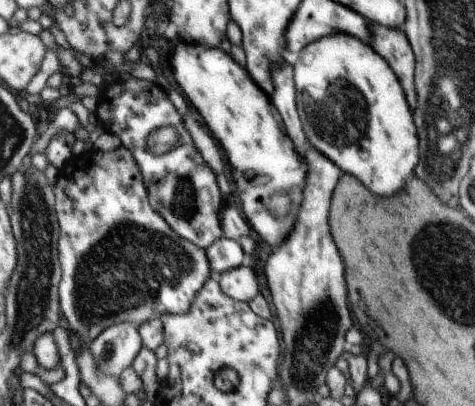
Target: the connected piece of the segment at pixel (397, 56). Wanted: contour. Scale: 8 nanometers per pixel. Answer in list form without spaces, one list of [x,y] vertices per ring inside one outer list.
[[[375,23],[369,24],[369,30],[371,30],[371,38],[368,44],[390,67],[393,66],[393,72],[397,74],[397,78],[401,78],[401,86],[405,86],[405,94],[409,94],[409,102],[413,100],[413,104],[409,106],[415,108],[415,88],[413,88],[415,62],[403,32]]]

